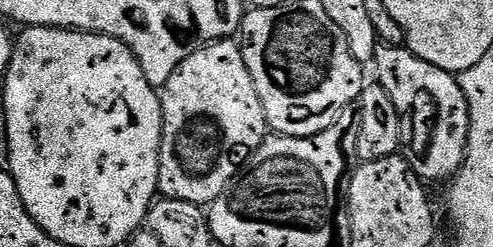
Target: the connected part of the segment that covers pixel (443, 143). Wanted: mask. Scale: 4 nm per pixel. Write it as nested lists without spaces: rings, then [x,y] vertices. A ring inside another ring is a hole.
[[[379,46],[375,53],[374,67],[378,83],[384,87],[401,114],[401,135],[404,156],[414,173],[421,180],[431,183],[438,179],[455,176],[465,161],[466,147],[470,138],[470,106],[463,93],[461,82],[451,73],[420,59],[405,46]]]

